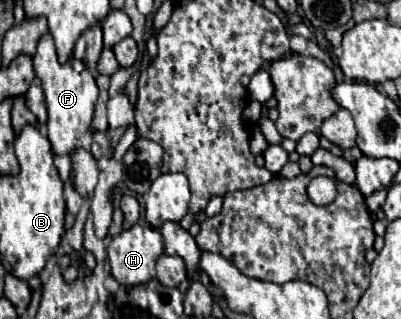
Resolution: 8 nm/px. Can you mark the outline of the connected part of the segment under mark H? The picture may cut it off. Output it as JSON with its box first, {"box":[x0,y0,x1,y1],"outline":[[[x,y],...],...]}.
{"box":[107,225,163,285],"outline":[[[133,225],[111,239],[107,249],[111,275],[121,285],[143,285],[155,277],[155,261],[163,253],[163,237],[151,225]]]}

